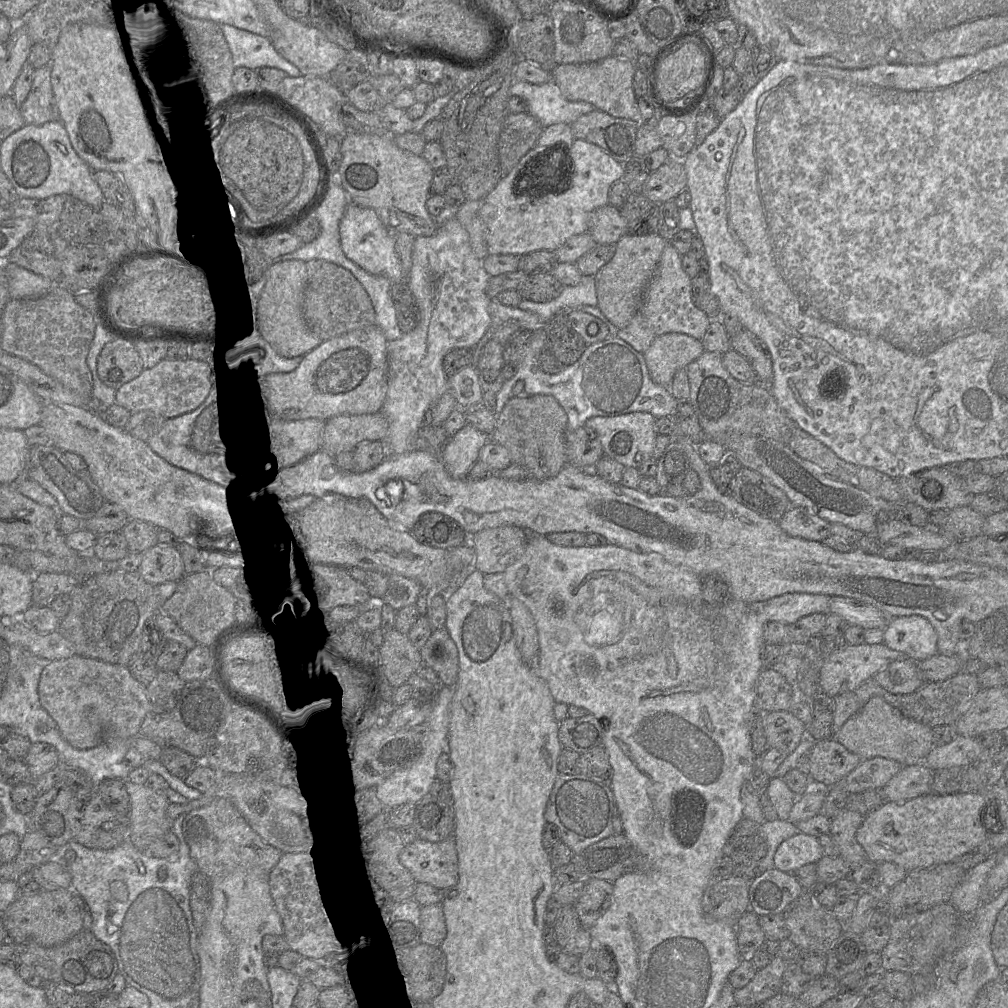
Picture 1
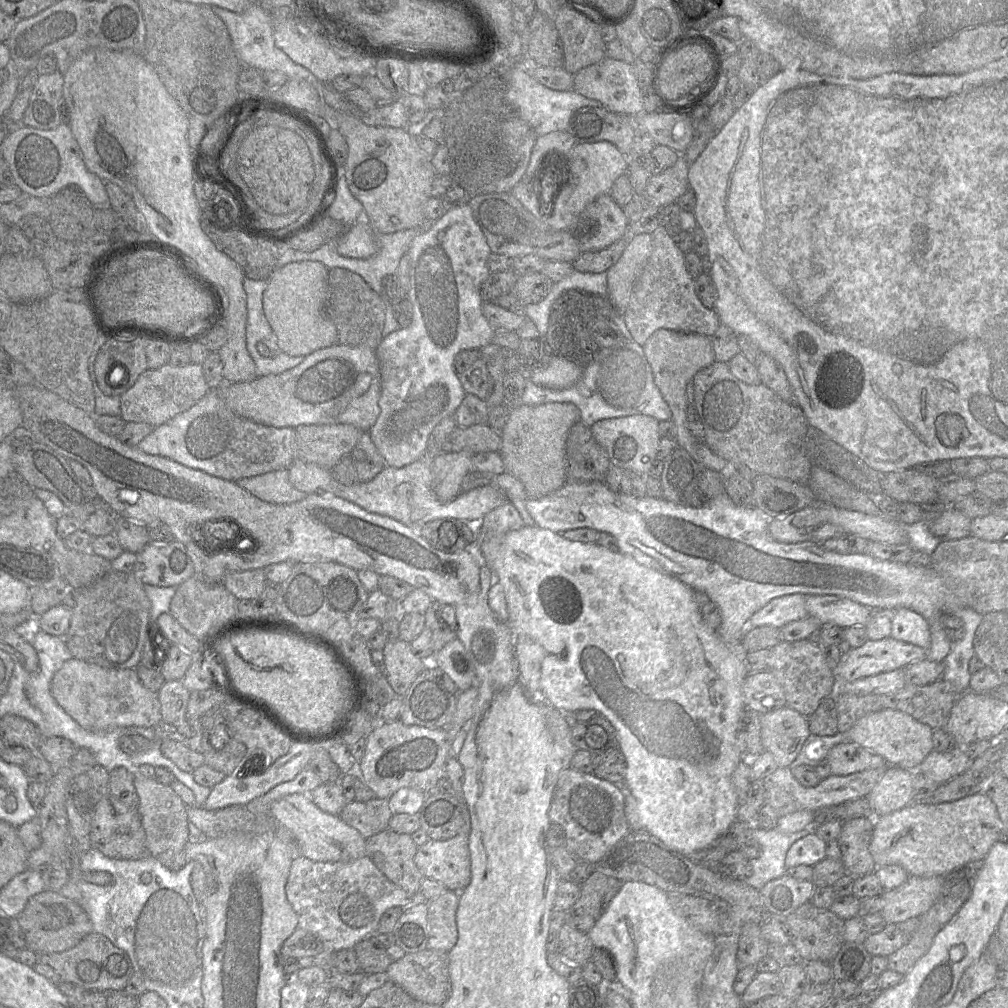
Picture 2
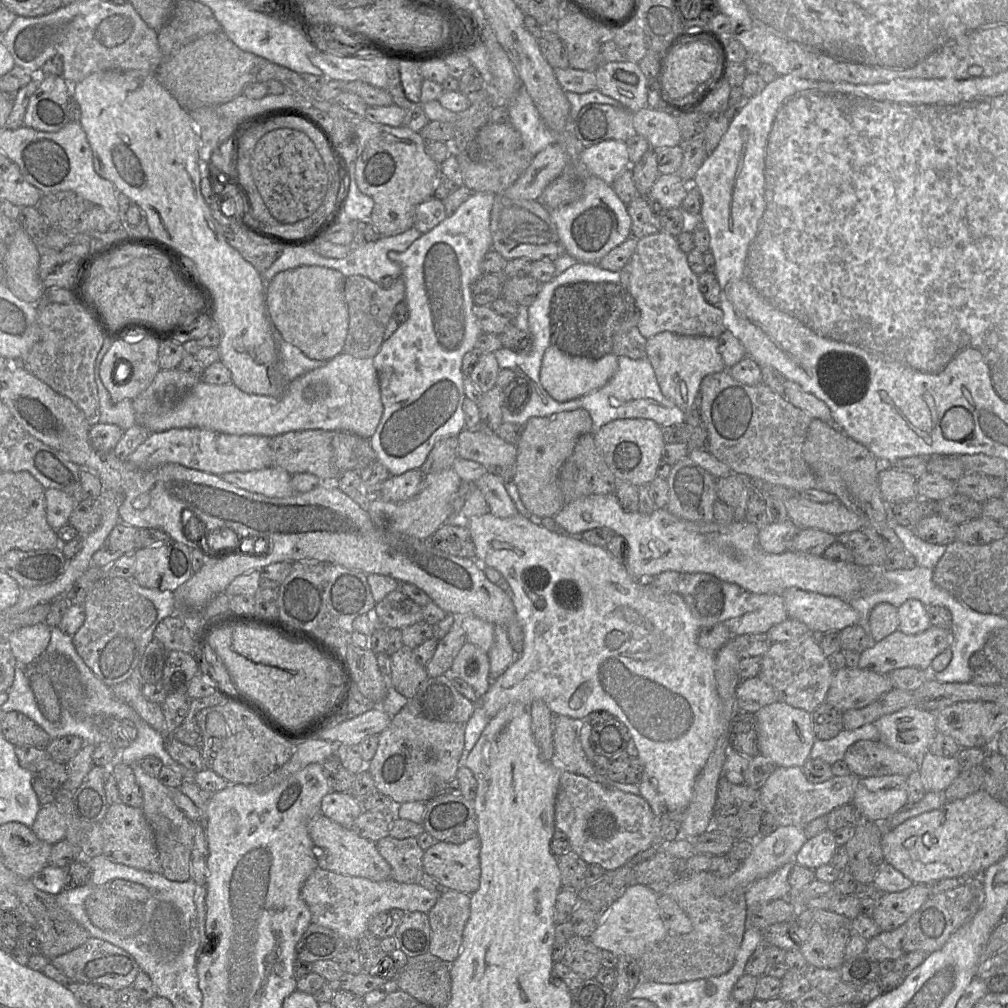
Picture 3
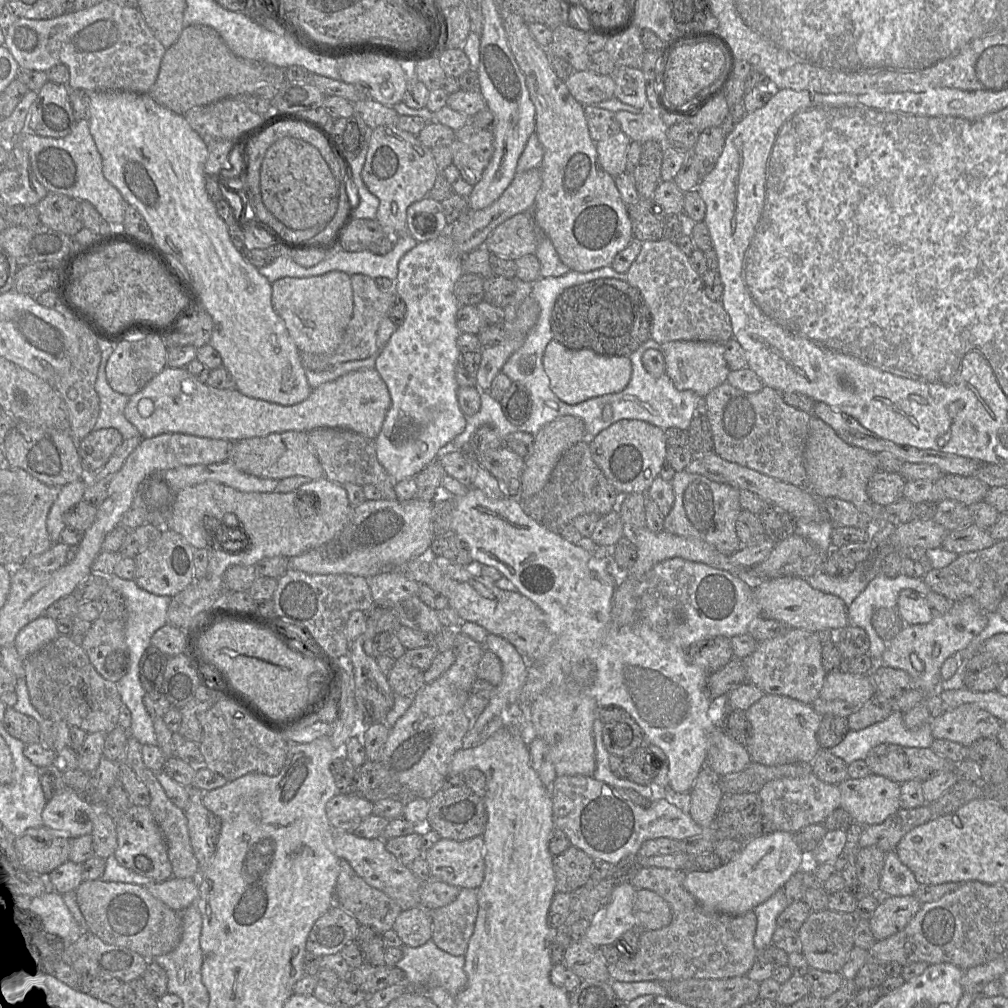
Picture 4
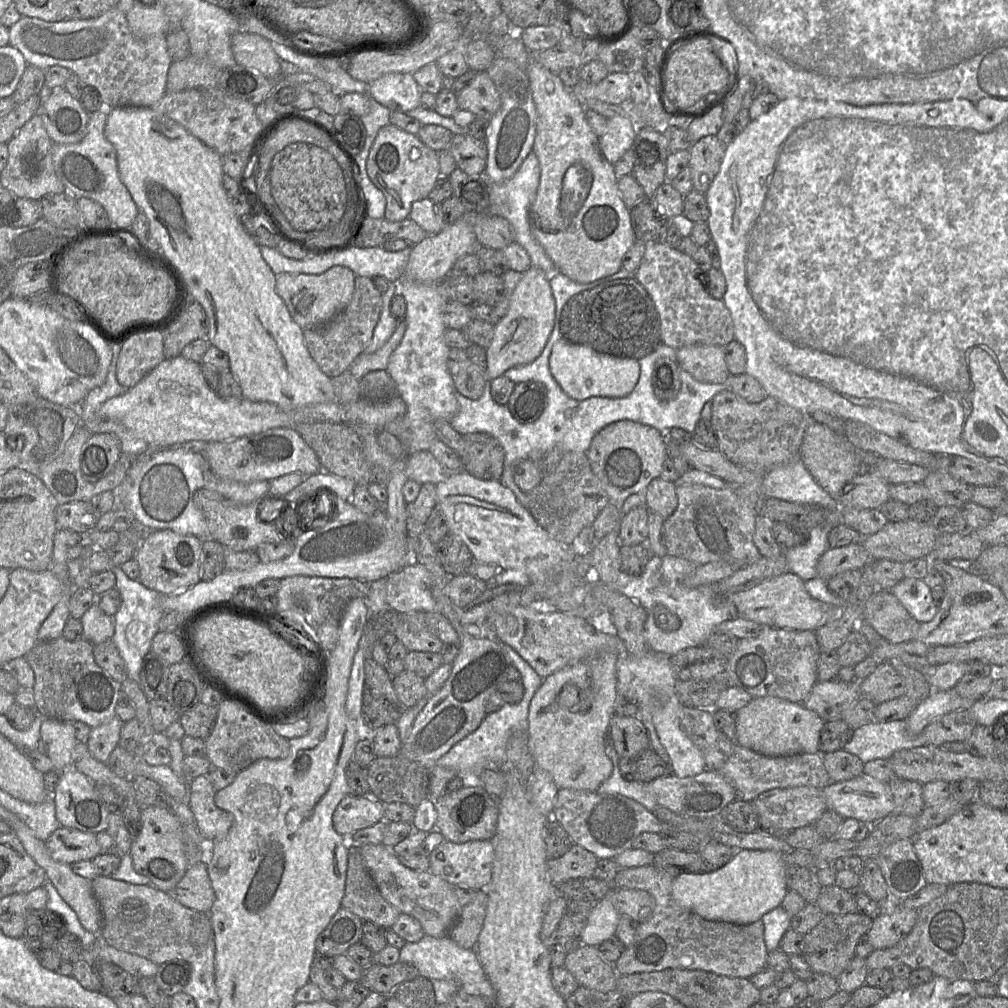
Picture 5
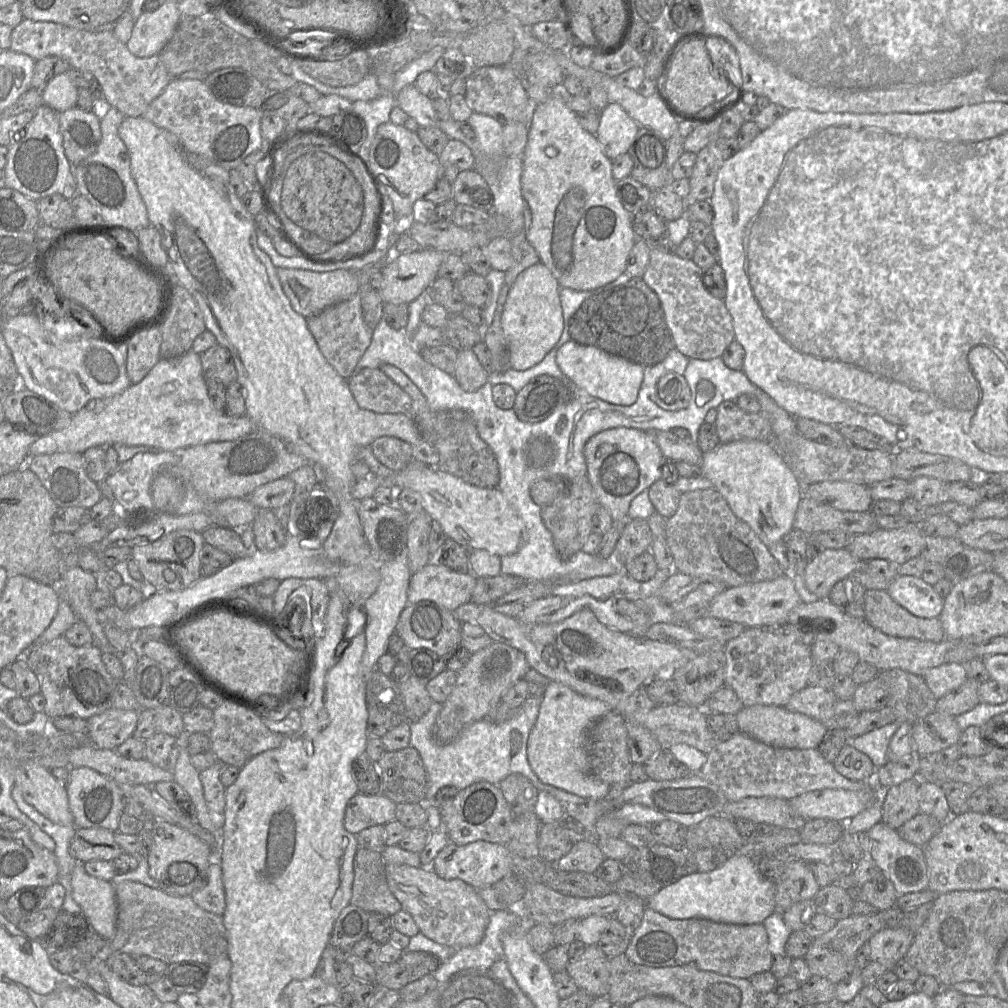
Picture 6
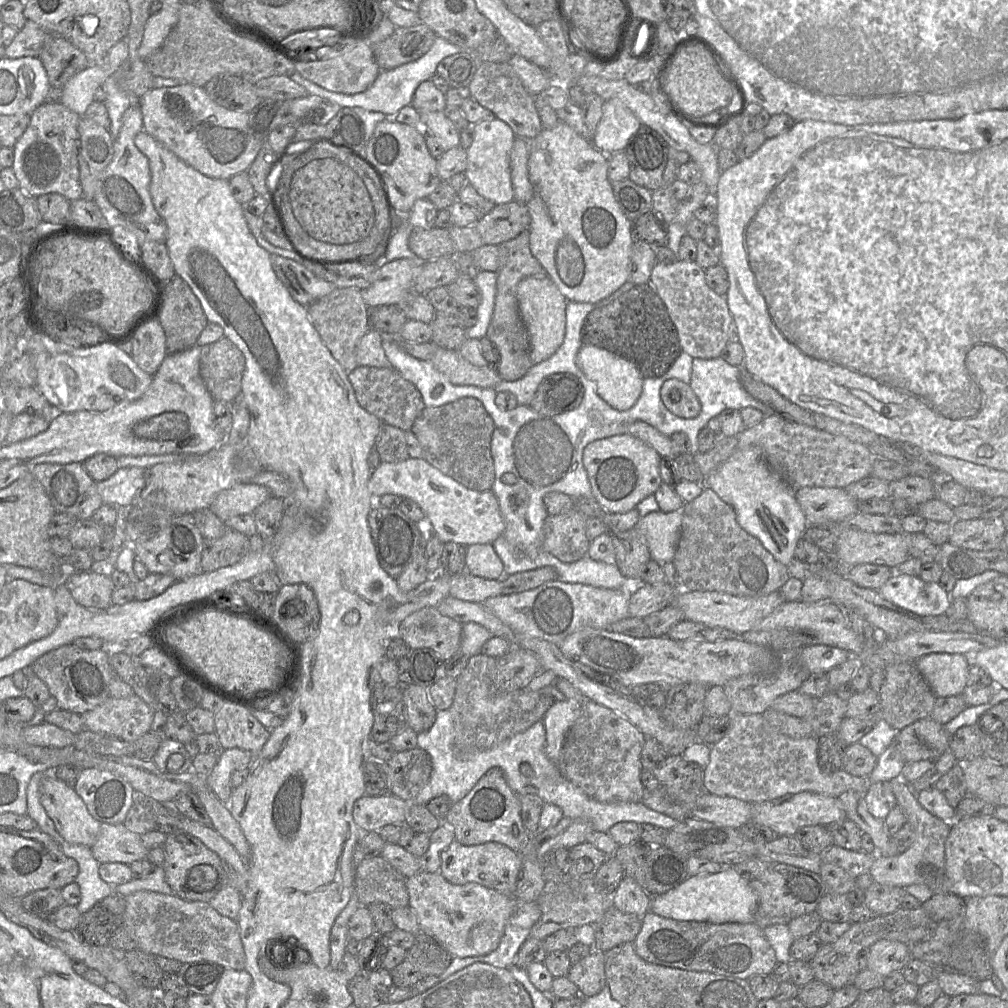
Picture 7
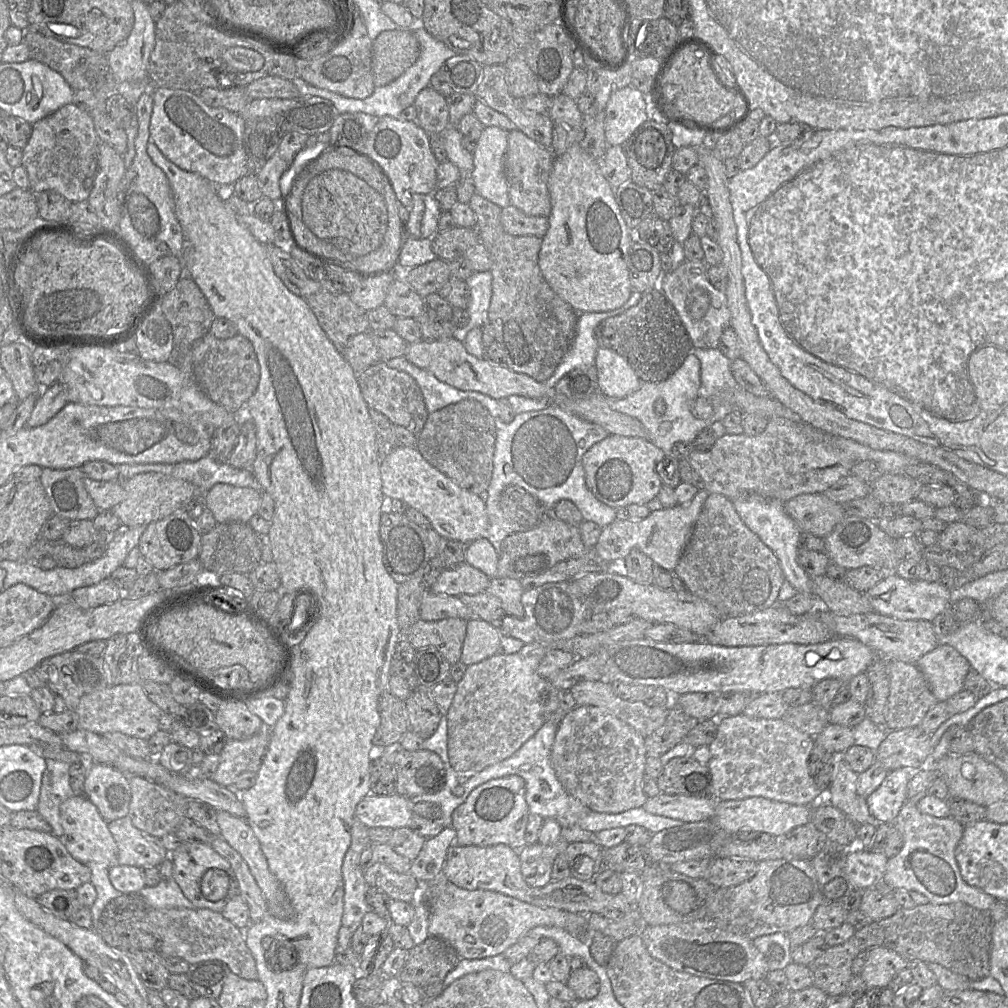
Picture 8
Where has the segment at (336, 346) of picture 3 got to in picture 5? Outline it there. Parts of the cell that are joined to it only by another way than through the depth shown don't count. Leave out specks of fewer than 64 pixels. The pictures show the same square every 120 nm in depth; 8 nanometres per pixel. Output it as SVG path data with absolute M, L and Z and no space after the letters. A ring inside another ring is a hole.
M334 266L322 274L281 273L276 275L276 292L285 303L292 319L303 329L320 327L330 322L350 303L355 273L344 266Z

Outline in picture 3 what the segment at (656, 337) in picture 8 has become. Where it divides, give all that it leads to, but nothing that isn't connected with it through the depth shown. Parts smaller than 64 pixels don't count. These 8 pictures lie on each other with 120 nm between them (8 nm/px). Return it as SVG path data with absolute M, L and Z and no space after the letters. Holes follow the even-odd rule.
M572 282L555 289L550 302L550 345L565 354L599 359L612 353L614 338L637 327L640 312L621 283Z

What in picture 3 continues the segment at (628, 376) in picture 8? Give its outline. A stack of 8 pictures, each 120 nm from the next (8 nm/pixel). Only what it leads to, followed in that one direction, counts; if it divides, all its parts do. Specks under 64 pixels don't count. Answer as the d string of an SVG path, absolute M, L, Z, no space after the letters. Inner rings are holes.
M550 345L544 352L540 370L540 381L547 393L556 401L576 399L603 387L614 375L618 367L618 356L613 353L599 359L590 359L565 354Z

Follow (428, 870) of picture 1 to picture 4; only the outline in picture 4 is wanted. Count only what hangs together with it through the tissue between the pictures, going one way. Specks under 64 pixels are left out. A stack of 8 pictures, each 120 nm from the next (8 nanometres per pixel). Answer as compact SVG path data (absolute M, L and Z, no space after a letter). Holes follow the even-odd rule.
M483 836L464 841L441 838L423 856L434 880L459 889L478 889L484 880Z

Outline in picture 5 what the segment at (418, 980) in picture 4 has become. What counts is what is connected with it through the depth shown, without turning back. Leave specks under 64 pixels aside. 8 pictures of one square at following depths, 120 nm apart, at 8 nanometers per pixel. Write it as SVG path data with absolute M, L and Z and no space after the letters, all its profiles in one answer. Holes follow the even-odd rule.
M424 935L418 942L406 942L400 949L399 961L413 965L419 976L430 980L455 981L458 983L458 991L479 996L495 1007L495 990L482 968L475 949L464 949L448 936Z

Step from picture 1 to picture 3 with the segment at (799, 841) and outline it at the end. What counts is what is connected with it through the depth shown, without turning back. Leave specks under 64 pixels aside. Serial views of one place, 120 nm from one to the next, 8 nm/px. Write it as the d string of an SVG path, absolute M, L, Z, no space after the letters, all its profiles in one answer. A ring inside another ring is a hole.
M825 830L806 840L796 854L794 863L815 870L820 866L830 864L837 846L834 833L830 830Z

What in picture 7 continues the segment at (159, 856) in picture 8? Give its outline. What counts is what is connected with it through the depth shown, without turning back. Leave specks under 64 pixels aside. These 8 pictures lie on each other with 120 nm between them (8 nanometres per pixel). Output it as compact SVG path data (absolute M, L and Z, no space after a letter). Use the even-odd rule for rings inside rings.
M101 823L96 842L91 846L93 857L101 863L131 864L147 859L147 849L141 835L128 830L123 823Z

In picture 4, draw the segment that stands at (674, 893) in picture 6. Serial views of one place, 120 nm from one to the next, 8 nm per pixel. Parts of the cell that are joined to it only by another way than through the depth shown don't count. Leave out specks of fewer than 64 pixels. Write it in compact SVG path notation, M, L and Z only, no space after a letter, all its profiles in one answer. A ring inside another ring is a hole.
M776 830L749 840L737 857L713 871L688 870L684 887L705 911L740 916L783 889L789 878L805 866L806 855L795 842L794 835Z

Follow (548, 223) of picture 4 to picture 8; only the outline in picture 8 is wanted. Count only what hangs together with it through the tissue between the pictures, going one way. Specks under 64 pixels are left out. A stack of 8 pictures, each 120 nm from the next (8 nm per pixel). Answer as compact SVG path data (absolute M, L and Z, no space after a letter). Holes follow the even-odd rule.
M572 142L562 155L555 156L547 187L551 213L538 255L542 276L553 291L577 313L606 312L622 307L633 292L628 272L632 235L616 203L615 189L603 175L601 160L592 158L576 142Z

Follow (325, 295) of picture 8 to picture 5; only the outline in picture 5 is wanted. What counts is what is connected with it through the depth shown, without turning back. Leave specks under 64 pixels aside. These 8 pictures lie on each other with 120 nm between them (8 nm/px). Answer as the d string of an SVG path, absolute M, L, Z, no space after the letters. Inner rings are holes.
M356 276L352 299L347 307L330 322L303 330L306 348L320 370L330 378L342 374L369 346L382 308L380 293L372 278Z

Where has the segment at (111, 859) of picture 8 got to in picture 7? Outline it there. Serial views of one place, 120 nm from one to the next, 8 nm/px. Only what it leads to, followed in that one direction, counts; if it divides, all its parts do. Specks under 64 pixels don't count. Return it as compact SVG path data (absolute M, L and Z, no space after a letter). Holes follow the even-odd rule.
M46 775L39 787L40 802L58 833L71 844L91 847L96 842L102 822L88 811L74 788Z

